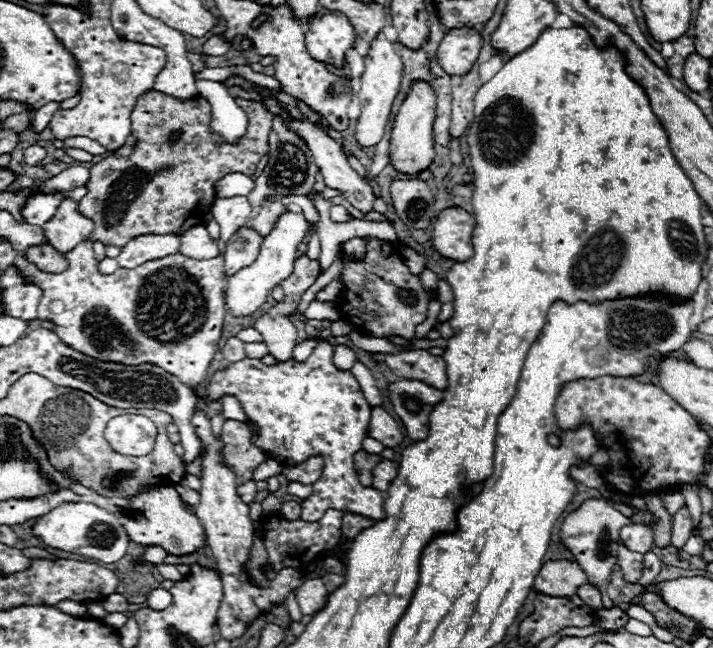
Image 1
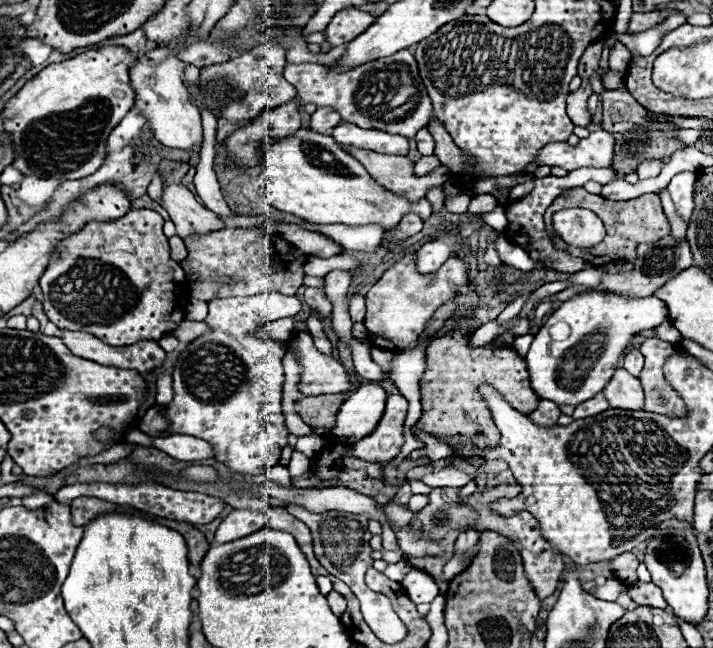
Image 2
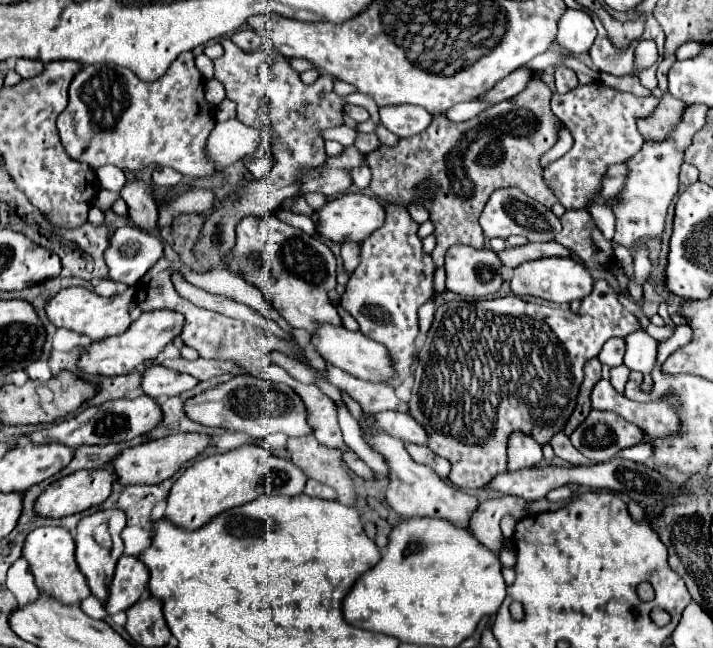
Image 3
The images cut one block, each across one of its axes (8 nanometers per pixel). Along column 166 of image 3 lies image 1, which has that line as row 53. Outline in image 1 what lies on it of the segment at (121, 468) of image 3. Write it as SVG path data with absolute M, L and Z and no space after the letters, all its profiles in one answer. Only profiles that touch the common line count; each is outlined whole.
M454 28L440 40L436 60L450 76L464 76L474 66L480 48L482 38L474 28Z

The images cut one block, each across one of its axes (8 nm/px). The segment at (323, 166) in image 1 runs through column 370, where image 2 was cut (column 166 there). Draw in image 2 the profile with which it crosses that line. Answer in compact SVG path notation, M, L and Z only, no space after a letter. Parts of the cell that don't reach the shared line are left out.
M174 184L164 188L164 204L162 204L170 220L176 224L176 232L180 238L188 238L194 234L208 234L214 230L226 228L218 214L204 208L196 196L184 188L182 184Z

